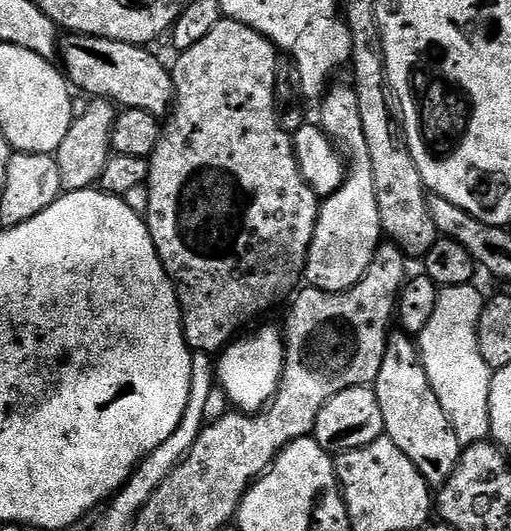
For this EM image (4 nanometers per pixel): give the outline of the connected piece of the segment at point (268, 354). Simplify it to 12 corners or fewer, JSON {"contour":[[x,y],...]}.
{"contour":[[278,329],[239,336],[216,361],[216,381],[240,413],[278,393],[286,343]]}

